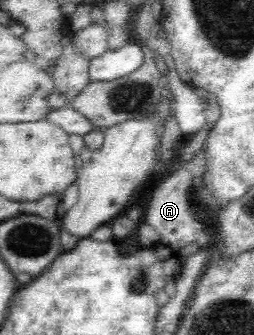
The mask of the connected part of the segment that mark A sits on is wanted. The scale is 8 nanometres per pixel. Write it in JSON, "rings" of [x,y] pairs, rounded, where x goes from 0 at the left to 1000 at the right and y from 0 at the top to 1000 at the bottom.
{"rings":[[[768,463],[756,481],[720,484],[713,510],[681,513],[657,534],[642,534],[610,570],[594,576],[594,594],[579,600],[579,618],[563,624],[555,663],[594,672],[618,696],[630,696],[630,725],[677,737],[693,749],[717,752],[720,740],[752,725],[776,725],[787,740],[815,740],[831,725],[831,707],[799,684],[807,672],[768,645],[748,609],[748,567],[760,558],[760,534],[787,528],[799,516],[799,463]]]}

